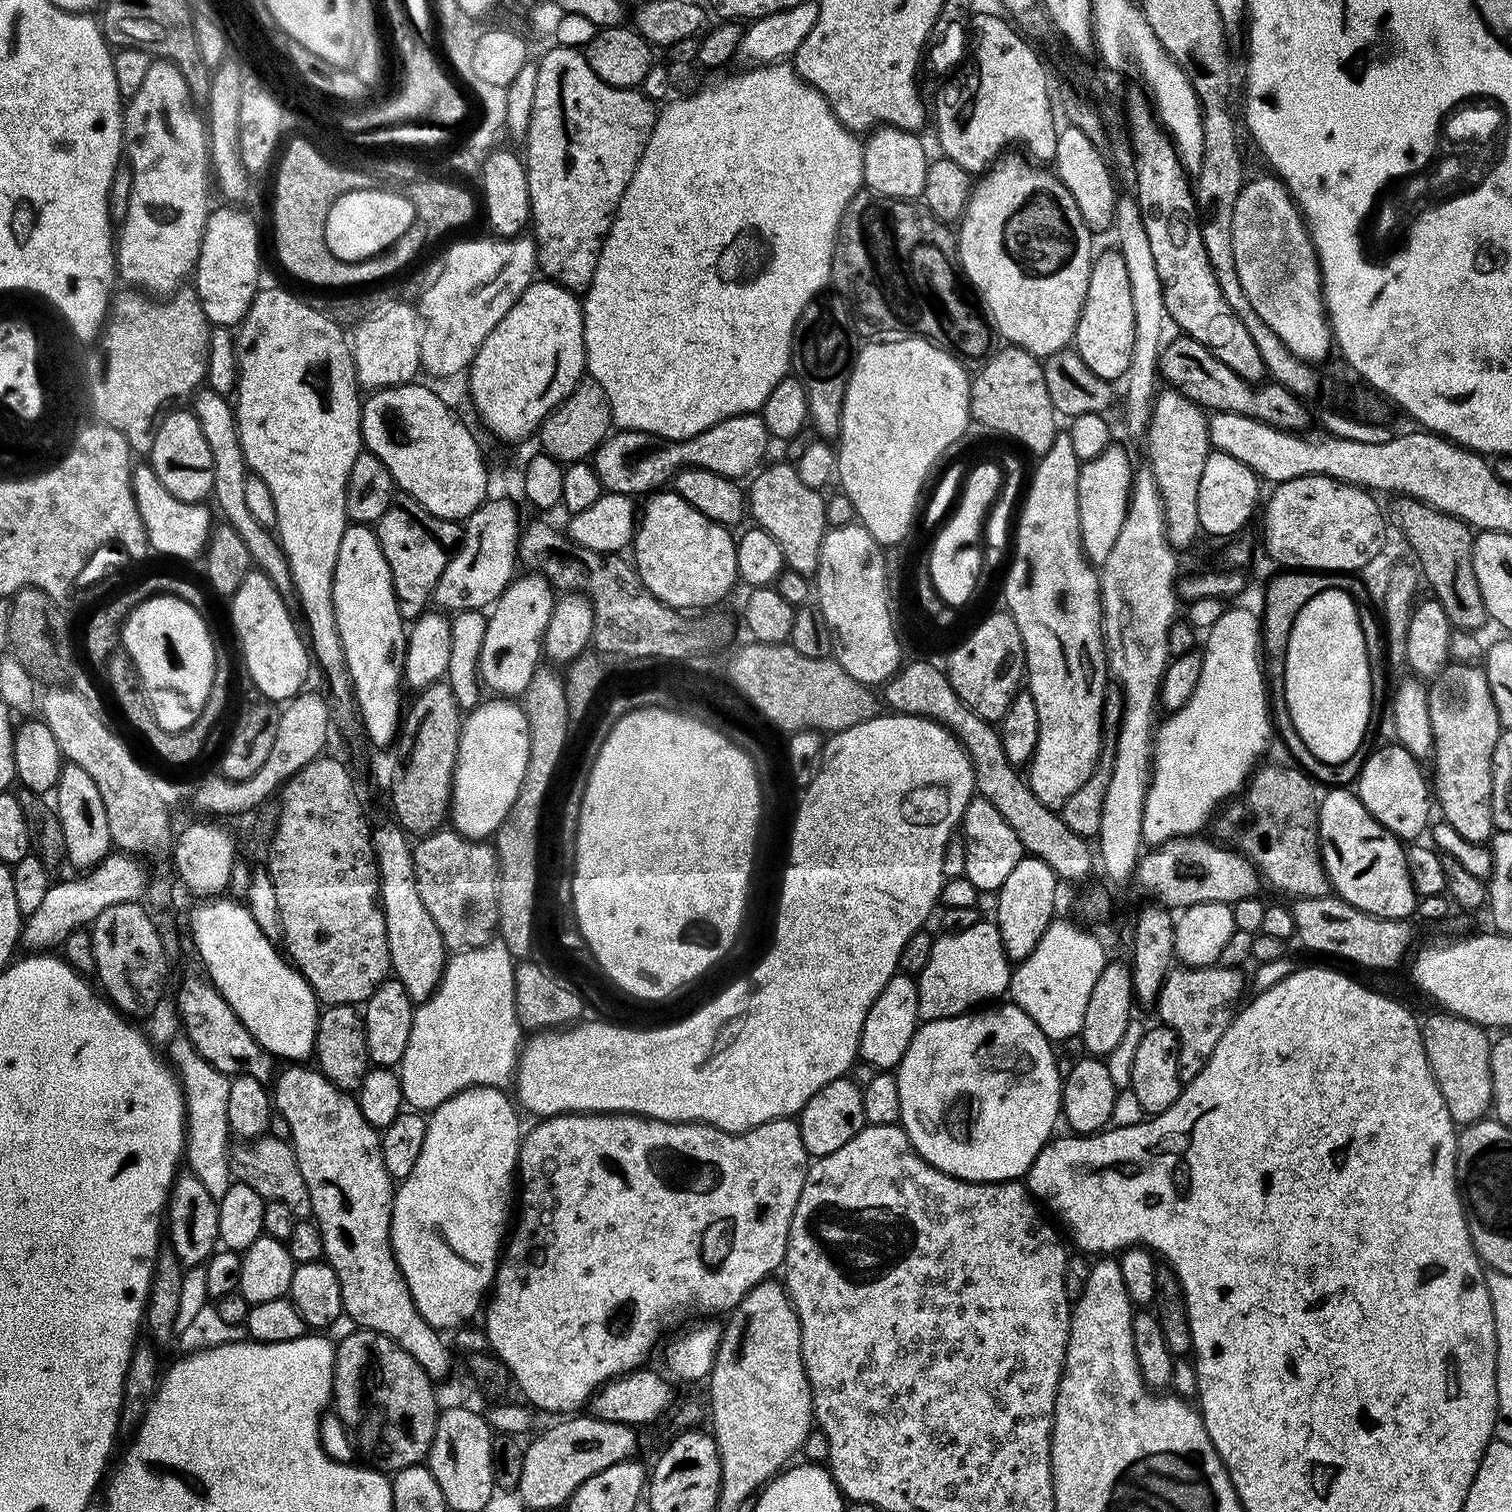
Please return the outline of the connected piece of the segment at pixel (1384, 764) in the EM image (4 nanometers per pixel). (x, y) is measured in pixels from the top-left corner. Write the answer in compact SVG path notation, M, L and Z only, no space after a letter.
M1395 742L1389 744L1365 757L1356 779L1356 793L1367 812L1384 829L1403 841L1412 842L1429 827L1432 807L1430 784L1424 778L1421 763L1408 750Z

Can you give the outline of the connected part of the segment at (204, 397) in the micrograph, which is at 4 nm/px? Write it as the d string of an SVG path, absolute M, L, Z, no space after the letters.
M201 386L196 389L190 400L190 411L198 418L198 426L202 426L202 434L206 438L206 446L210 446L210 454L214 458L214 486L212 487L212 496L216 504L220 507L223 519L246 542L246 550L250 550L250 558L253 565L259 571L274 582L274 586L279 592L288 594L293 591L292 575L288 565L288 556L280 548L277 537L263 524L257 522L254 514L250 514L250 509L246 507L245 487L246 478L250 474L248 463L244 461L242 446L240 445L240 435L236 429L236 413L231 399L218 390L207 386Z

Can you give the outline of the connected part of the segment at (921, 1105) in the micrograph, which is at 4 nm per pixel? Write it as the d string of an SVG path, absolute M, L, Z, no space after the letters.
M1011 1002L999 1004L965 1012L962 1016L923 1021L917 1027L910 1046L906 1046L906 1054L900 1060L894 1072L898 1082L898 1099L902 1102L899 1125L907 1134L912 1149L940 1172L956 1176L960 1180L974 1180L977 1182L1019 1181L1027 1173L1029 1166L1034 1162L1034 1158L1038 1158L1038 1154L1044 1149L1044 1145L1053 1139L1054 1133L1057 1131L1057 1129L1055 1130L1056 1120L1058 1124L1062 1116L1060 1110L1062 1068L1056 1065L1056 1056L1052 1053L1053 1041L1048 1040L1046 1034L1042 1034L1042 1030L1038 1030L1034 1018L1030 1018L1030 1014L1022 1011L1017 1004Z

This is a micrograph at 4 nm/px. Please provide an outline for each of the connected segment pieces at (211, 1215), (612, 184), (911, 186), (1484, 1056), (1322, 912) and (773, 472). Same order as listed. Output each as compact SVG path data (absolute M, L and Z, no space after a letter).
M190 1170L177 1175L168 1194L166 1205L166 1240L185 1269L199 1268L208 1263L220 1244L218 1234L218 1201Z
M552 46L544 57L539 58L533 113L526 135L526 167L532 203L530 228L536 231L536 262L547 279L577 294L587 289L594 278L600 251L616 217L622 194L626 194L626 186L630 186L634 178L646 142L650 142L657 115L657 105L643 91L615 88L602 82L602 78L590 70L581 49Z
M880 126L869 131L863 141L864 184L867 191L895 200L915 201L923 197L930 155L928 156L920 138L915 132L906 132L903 128L891 126Z
M1436 1010L1433 1016L1422 1020L1420 1033L1426 1062L1430 1062L1434 1082L1438 1090L1442 1090L1442 1102L1446 1102L1453 1124L1463 1126L1485 1119L1492 1112L1492 1040L1487 1036L1489 1033L1473 1020L1443 1010Z
M1335 894L1318 898L1296 898L1291 901L1295 939L1301 940L1312 952L1341 956L1364 968L1392 968L1404 956L1404 947L1412 940L1408 920L1383 920L1366 914Z
M791 463L761 467L754 478L756 481L752 489L749 487L746 492L746 508L750 516L756 519L753 520L755 527L774 538L787 567L811 577L818 566L822 538L829 529L824 509L825 497L817 489L804 485Z

